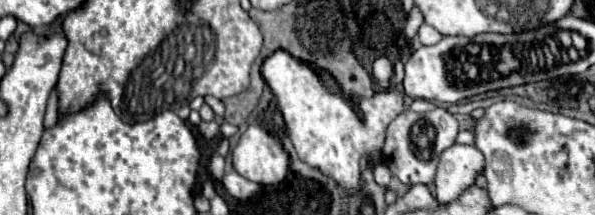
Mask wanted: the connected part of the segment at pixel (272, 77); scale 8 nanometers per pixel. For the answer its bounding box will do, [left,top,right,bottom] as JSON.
[261,51,403,191]

